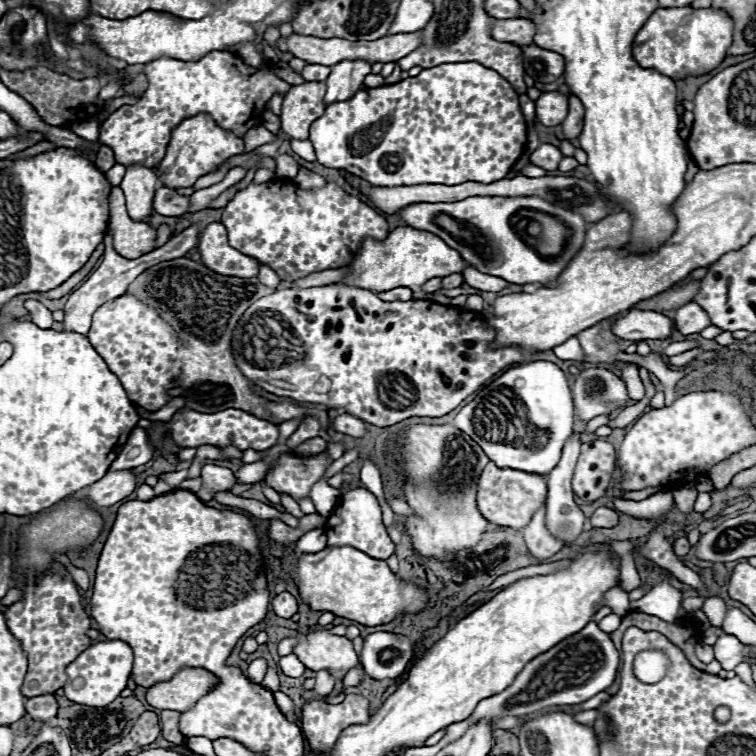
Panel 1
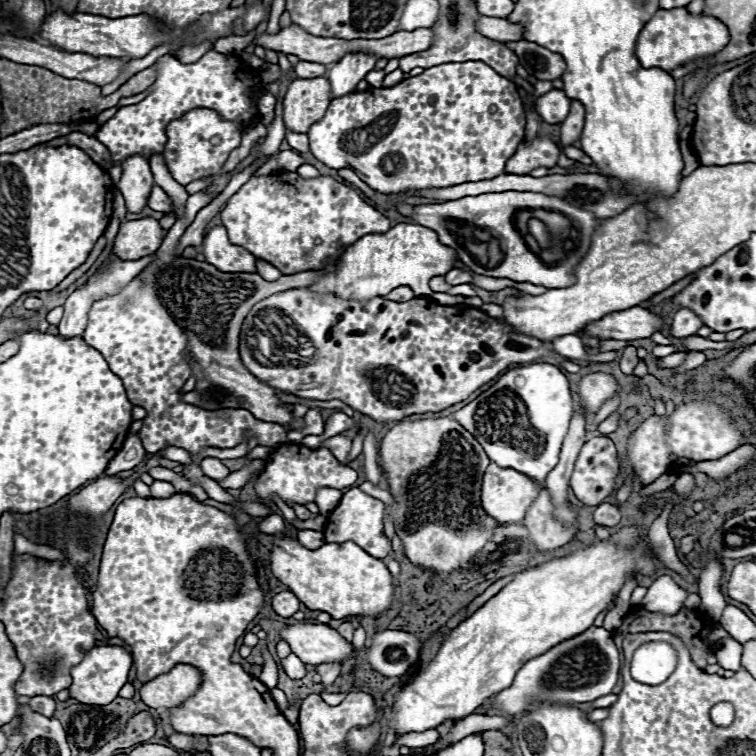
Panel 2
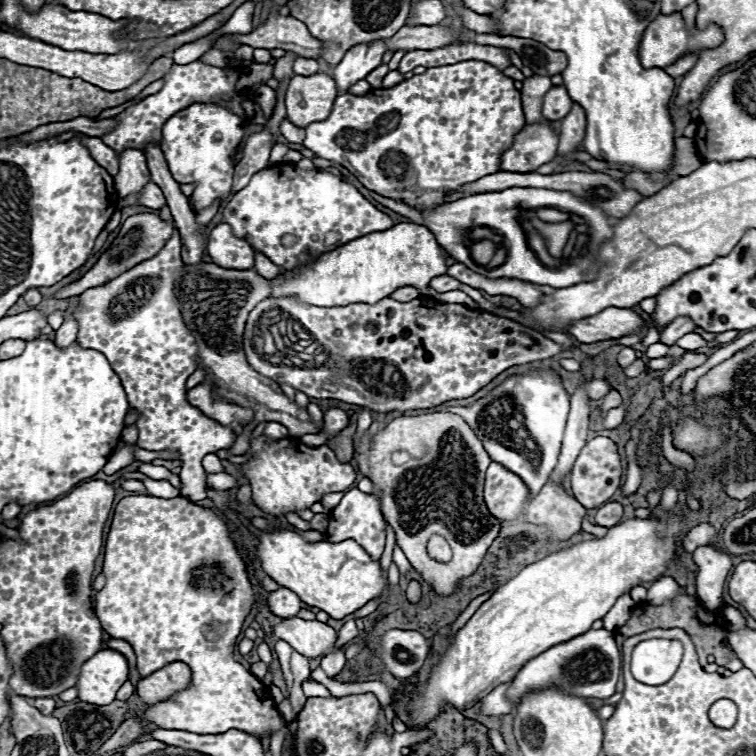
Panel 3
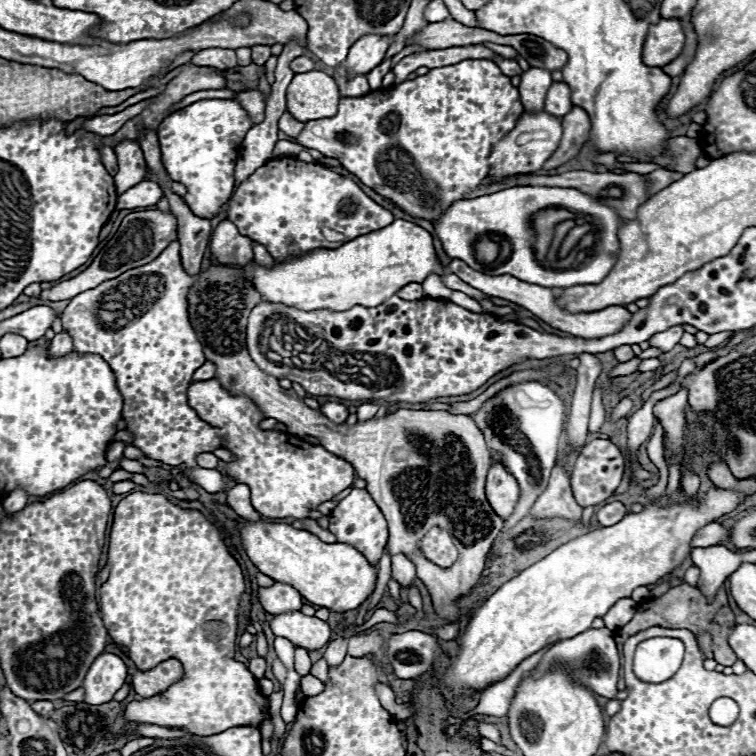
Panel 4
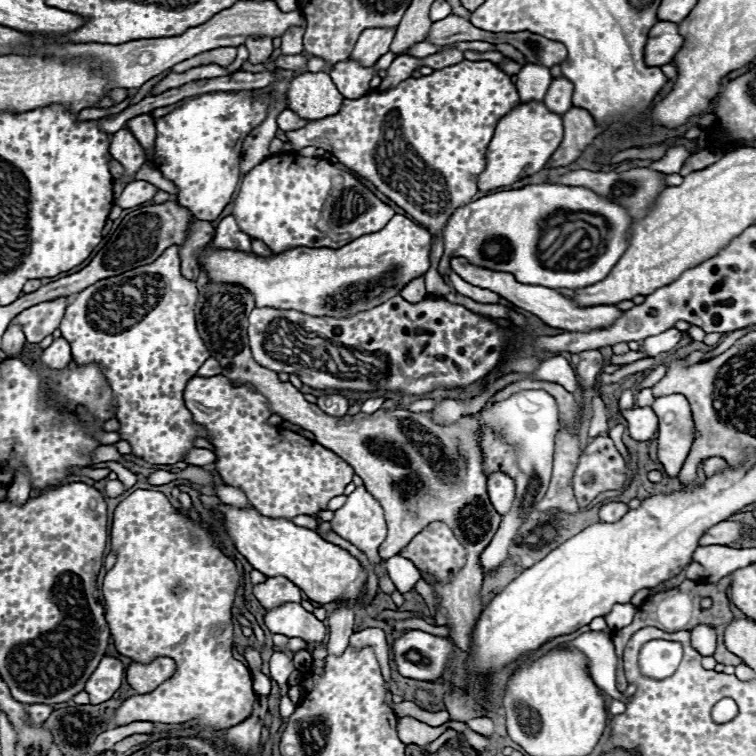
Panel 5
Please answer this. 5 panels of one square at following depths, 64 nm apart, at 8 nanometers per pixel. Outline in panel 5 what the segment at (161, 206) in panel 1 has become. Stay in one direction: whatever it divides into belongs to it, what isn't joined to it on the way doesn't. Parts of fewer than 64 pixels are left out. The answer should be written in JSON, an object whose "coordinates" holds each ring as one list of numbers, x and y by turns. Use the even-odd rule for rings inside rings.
{"coordinates":[[134,180,134,182,130,182,124,188,124,192,120,194,120,198,116,200,116,206,120,206,120,208,134,208,134,206,152,202,152,198,156,196,156,192,158,192,158,188,152,186,150,182]]}

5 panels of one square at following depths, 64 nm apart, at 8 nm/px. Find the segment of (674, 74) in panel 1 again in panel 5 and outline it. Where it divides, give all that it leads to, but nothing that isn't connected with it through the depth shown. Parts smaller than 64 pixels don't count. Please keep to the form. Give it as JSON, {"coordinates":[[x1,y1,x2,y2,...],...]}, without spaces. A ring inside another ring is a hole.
{"coordinates":[[656,22,650,28,648,42,644,48,644,60,652,66,670,64,676,52,682,48,684,38,678,32,678,24,674,22]]}

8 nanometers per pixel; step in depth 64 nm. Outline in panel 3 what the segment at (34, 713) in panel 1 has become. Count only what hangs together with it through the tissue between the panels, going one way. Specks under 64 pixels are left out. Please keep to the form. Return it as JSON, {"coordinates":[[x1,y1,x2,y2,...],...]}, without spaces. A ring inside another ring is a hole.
{"coordinates":[[32,698,30,704,32,704,34,708,38,708,38,710,40,710,42,714,46,714,46,716,50,716,50,714,56,710,52,698]]}

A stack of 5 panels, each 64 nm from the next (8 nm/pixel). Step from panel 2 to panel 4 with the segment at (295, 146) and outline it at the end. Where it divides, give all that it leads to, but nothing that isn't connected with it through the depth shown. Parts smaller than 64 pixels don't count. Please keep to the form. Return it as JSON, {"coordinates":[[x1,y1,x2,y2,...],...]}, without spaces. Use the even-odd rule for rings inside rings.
{"coordinates":[[284,112,284,114,282,114,282,120,286,120,286,122,280,122,280,120,278,120,280,132,284,132,284,134,286,134,286,136,290,136,290,138,300,136,300,132,304,130,304,124,302,124,302,122,298,122,298,120,294,120,288,112]]}

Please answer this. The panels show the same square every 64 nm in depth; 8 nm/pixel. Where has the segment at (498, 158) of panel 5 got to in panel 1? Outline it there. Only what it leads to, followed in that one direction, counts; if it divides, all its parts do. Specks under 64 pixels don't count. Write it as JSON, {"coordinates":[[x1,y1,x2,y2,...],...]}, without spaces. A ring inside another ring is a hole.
{"coordinates":[[540,144,532,154,522,154,520,160,512,166,512,170,520,172,526,162,532,162,532,164,544,168,544,170,558,170,558,164,560,164,562,158,564,158,564,154,556,146]]}

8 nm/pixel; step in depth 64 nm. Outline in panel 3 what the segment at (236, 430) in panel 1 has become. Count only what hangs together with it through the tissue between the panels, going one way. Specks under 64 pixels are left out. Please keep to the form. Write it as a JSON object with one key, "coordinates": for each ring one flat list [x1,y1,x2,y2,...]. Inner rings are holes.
{"coordinates":[[174,228,172,238,154,258,120,274,110,284,80,294,82,308,78,312,78,342,82,348,102,352,120,376,130,408,140,412,140,418,136,420,140,432,138,446,152,452,180,452,176,462,180,462,182,468,182,496,198,502,206,498,206,472,202,468,202,458,208,452,230,448,236,440,236,432,234,428,222,426,204,416,186,400,186,380,198,368,200,358,196,354,198,348,194,336,180,316,176,298,176,288,182,278,180,246,180,234],[268,422,262,434,264,434,266,438,270,438,270,440,280,440,280,438,288,438,288,430,286,430,286,428,282,426,282,424,278,424,278,422]]}

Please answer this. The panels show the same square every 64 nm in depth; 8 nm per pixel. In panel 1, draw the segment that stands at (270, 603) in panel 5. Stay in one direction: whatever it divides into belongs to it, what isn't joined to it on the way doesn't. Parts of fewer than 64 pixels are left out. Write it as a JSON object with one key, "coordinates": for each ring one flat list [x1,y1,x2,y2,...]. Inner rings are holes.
{"coordinates":[[290,592,278,594,278,596,272,600,272,606,274,606,274,612,276,612,280,618,292,618,292,616,298,612,298,602,296,602,296,598,294,598]]}

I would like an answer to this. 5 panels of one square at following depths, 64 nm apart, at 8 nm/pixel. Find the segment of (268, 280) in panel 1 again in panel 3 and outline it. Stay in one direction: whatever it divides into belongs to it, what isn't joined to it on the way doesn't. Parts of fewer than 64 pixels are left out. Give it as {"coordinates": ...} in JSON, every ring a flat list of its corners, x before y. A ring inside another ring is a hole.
{"coordinates":[[256,254,256,264,254,264,254,268,256,268,256,272,260,272,260,276,264,276,266,280,272,280,272,278,276,278,278,274,280,274,280,268,276,266,276,264,272,264,264,254]]}

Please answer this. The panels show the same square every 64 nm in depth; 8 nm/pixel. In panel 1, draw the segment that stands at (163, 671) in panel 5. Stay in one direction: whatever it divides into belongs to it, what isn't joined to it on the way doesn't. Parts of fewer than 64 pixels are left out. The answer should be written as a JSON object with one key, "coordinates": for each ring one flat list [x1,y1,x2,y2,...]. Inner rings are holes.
{"coordinates":[[184,668,180,670,172,680,158,682,148,688,146,700,150,706,160,710,176,710,186,712,206,696,220,680,216,680,210,672,196,670,196,668]]}

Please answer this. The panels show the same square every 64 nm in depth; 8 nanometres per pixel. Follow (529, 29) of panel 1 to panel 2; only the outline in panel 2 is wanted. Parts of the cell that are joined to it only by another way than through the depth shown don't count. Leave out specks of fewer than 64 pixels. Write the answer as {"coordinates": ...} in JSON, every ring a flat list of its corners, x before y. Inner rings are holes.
{"coordinates":[[480,16,476,22,476,30,492,40,498,42,508,42,508,40,522,40,524,36,524,26,504,20,504,18,490,18,490,16]]}

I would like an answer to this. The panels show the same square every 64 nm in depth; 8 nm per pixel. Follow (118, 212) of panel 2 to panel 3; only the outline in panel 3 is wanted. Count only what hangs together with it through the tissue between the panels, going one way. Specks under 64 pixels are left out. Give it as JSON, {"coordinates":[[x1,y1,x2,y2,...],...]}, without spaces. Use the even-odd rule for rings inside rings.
{"coordinates":[[136,214,136,216,130,216,126,222,122,222,122,226,120,226,120,230,118,230,118,236,116,236,116,240,112,242,110,250,98,258,98,262,94,264,94,268,88,270,88,272,78,280,78,284,68,284,68,286,64,286,64,288,56,294,56,298,78,296,78,294,86,292,88,288,100,286,100,284,104,284,106,280,112,280,112,278,120,276,120,272,130,270,130,268,134,268,136,264,140,264,140,262,144,262,144,260,156,256,156,252,160,252,160,248,162,248,162,246,166,244,166,240,172,236,172,228,174,228,174,224,168,224,168,222,160,220,160,216,156,216,156,214]]}

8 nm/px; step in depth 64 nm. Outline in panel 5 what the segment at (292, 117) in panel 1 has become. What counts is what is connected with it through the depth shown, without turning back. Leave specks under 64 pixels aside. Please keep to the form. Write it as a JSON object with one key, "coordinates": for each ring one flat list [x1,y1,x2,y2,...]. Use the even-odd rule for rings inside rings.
{"coordinates":[[304,72,290,82,290,110,304,120,320,120,334,116,344,96,336,90,326,72]]}

